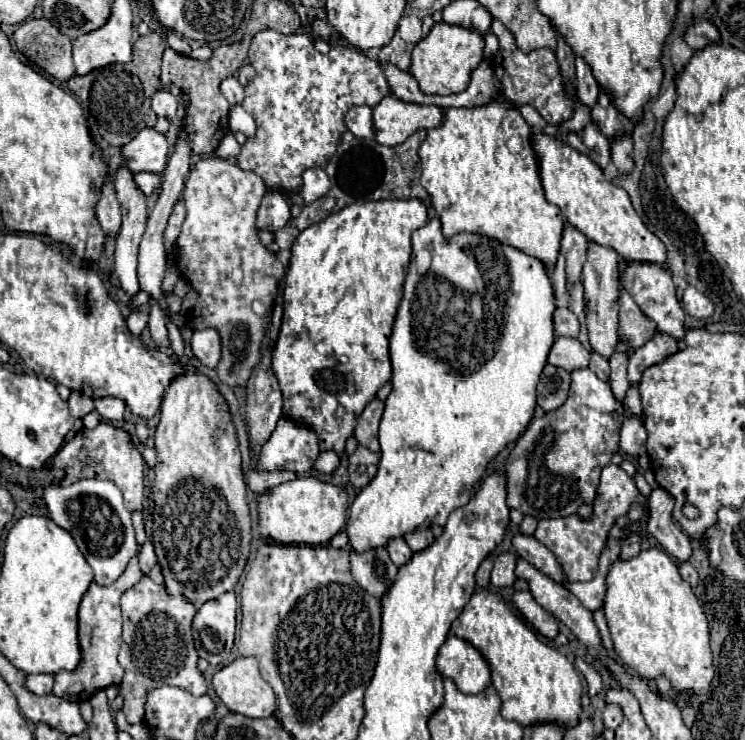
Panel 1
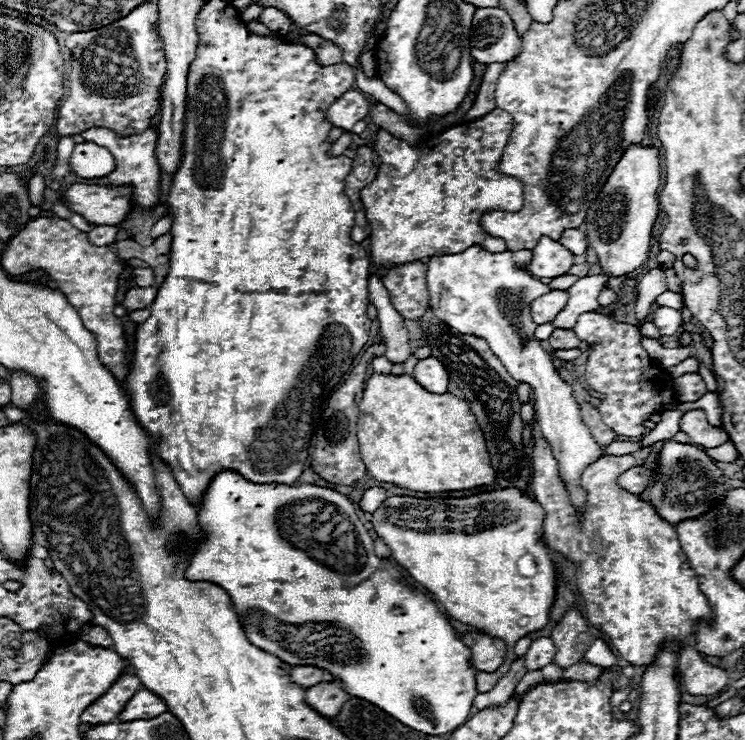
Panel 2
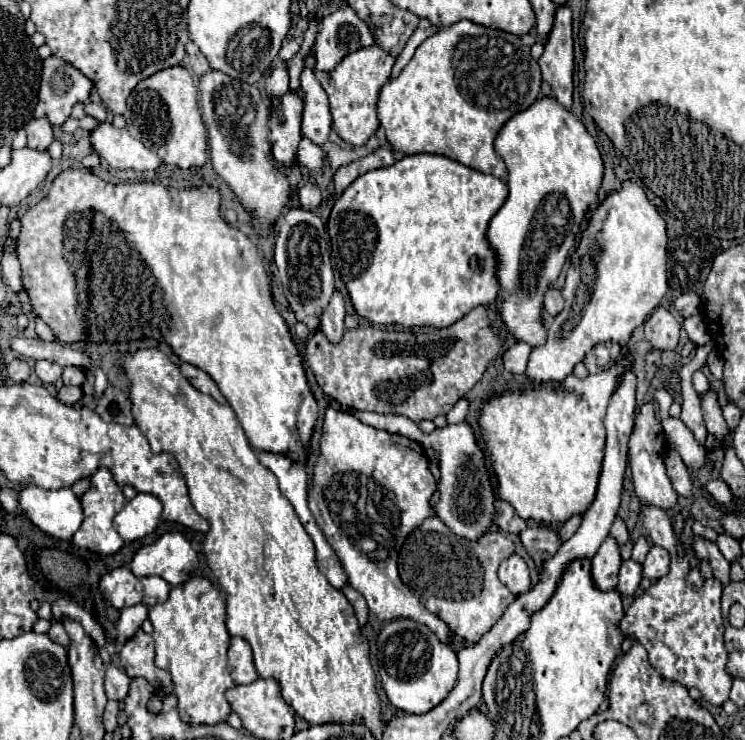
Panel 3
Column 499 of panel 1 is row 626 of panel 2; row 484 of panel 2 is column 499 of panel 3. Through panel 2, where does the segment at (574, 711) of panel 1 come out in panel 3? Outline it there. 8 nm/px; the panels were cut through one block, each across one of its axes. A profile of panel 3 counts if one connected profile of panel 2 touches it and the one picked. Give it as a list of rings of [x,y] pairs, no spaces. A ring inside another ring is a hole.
[[[430,516],[402,544],[398,570],[402,582],[416,594],[416,598],[420,598],[420,602],[430,612],[438,614],[466,644],[476,644],[496,624],[496,620],[504,614],[508,604],[516,600],[516,596],[496,576],[498,564],[512,554],[514,554],[514,542],[502,532],[486,532],[480,538],[480,542],[470,542],[466,538],[452,534],[452,530],[448,530],[448,526],[440,518]]]

